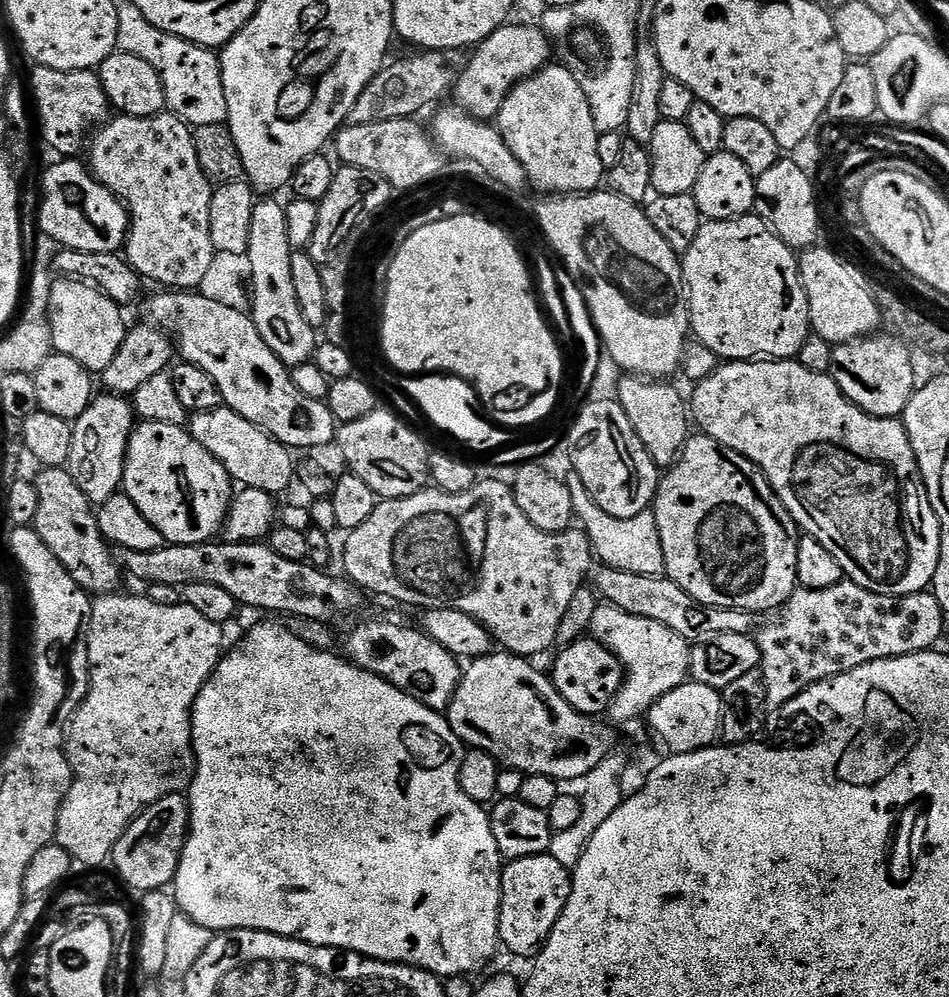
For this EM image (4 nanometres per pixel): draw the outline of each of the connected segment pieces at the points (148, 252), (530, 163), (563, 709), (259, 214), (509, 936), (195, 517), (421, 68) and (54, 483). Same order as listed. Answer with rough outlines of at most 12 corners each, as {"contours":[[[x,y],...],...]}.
{"contours":[[[116,114],[86,164],[128,209],[145,281],[199,289],[216,256],[189,124]],[[577,73],[510,90],[500,136],[540,194],[605,183]],[[531,659],[463,669],[446,713],[524,776],[583,781],[608,732]],[[257,199],[248,247],[250,315],[294,369],[315,357],[286,235],[286,207]],[[545,854],[500,874],[500,943],[535,958],[572,889]],[[187,427],[132,429],[122,492],[168,544],[221,535],[234,481]],[[463,51],[393,59],[354,102],[347,123],[411,120],[439,105]],[[41,467],[35,530],[93,597],[122,568],[67,467]]]}

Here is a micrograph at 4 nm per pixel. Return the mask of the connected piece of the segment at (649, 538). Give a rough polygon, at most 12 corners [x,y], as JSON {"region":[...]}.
{"region":[[566,477],[574,517],[601,565],[665,575],[651,510],[614,518]]}

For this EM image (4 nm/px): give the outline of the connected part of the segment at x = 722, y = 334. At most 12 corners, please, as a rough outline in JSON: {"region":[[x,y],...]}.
{"region":[[749,214],[682,267],[691,335],[721,361],[799,357],[797,253]]}

